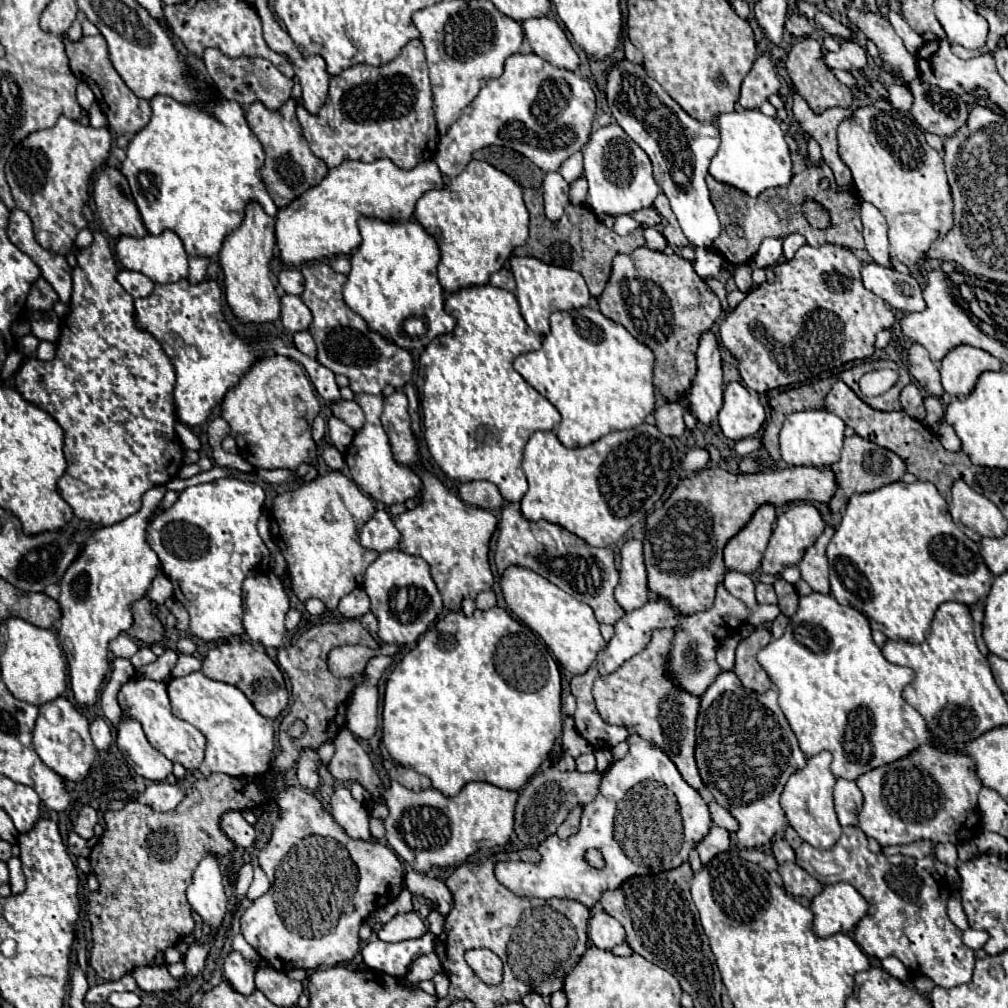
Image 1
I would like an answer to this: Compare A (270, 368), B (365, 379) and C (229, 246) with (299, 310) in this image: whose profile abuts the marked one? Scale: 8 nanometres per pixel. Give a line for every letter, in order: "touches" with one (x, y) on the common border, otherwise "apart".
A: apart
B: touches (309, 310)
C: touches (280, 306)

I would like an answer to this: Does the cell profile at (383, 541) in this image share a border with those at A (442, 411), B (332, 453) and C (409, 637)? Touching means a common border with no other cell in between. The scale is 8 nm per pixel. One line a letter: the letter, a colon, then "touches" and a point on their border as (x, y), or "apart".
A: apart
B: apart
C: touches (387, 550)

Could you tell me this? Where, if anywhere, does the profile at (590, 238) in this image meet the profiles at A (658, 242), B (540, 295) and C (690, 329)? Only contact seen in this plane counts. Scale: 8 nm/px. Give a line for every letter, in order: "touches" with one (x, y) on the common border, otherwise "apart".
A: touches (643, 237)
B: touches (560, 266)
C: touches (612, 264)

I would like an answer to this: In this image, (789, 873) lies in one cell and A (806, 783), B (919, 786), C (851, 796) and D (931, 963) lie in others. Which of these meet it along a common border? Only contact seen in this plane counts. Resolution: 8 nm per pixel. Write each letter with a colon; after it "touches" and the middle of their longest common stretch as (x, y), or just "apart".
A: apart
B: apart
C: apart
D: touches (809, 873)

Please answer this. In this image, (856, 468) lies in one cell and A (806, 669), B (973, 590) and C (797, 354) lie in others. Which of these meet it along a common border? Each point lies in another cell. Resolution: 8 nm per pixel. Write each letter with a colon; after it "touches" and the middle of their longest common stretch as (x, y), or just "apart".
A: apart
B: touches (869, 491)
C: apart

